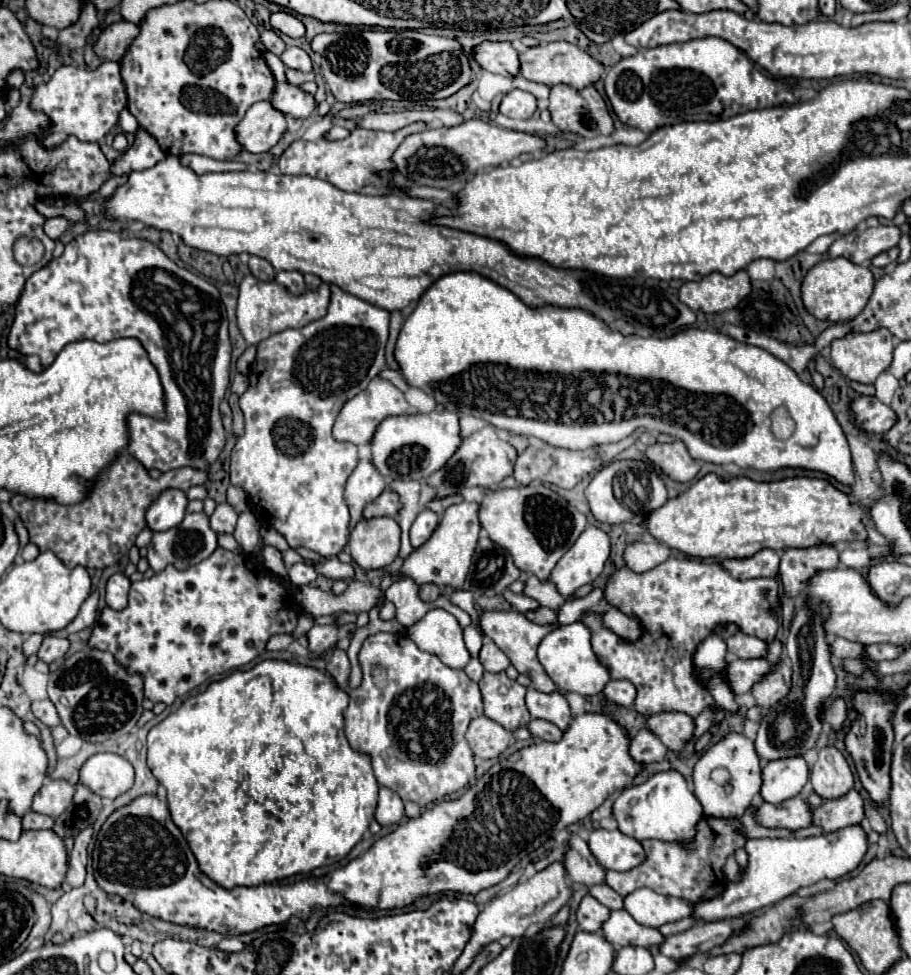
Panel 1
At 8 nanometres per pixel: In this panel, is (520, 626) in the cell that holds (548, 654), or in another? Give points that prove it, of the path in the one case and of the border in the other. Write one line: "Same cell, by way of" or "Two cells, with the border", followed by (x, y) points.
Two cells, with the border (556, 626), (556, 629), (553, 629), (539, 643), (537, 657), (547, 675), (558, 685), (561, 691)

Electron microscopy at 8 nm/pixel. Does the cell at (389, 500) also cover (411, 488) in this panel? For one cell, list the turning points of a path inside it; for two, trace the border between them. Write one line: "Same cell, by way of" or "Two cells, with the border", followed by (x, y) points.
Two cells, with the border (388, 486), (393, 491), (396, 491), (400, 495), (400, 498), (402, 499), (402, 511), (398, 514), (397, 518)

